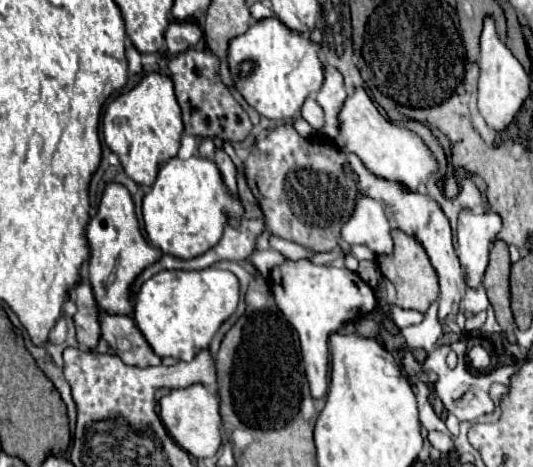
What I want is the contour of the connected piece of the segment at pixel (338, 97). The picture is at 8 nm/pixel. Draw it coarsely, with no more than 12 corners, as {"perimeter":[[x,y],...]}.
{"perimeter":[[325,65],[317,103],[325,111],[321,137],[339,135],[347,91],[341,73]]}

